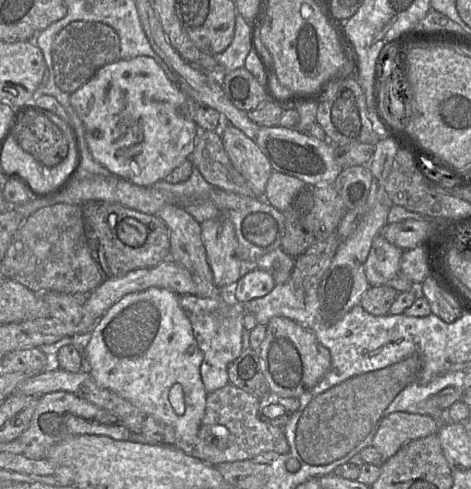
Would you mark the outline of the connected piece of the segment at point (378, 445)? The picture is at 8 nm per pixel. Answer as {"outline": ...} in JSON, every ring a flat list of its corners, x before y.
{"outline":[[393,412,382,420,372,445,381,453,384,460,387,460,404,444,438,431,439,423,431,416]]}

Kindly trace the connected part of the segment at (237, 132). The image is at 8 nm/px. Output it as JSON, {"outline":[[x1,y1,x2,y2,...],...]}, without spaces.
{"outline":[[227,123,220,130,225,151,255,196,263,197,272,167,260,147,240,129]]}

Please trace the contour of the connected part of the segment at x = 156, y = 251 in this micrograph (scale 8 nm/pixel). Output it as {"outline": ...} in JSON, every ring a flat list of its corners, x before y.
{"outline":[[101,200,83,203,81,207,91,255,105,279,152,268,169,259,169,228,157,215]]}

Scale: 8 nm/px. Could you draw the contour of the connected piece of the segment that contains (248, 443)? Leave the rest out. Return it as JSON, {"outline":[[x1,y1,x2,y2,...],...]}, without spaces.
{"outline":[[231,383,207,394,205,415,201,421,196,443,188,451,203,462,217,466,225,462,252,460,268,451,289,452,283,428,263,422,258,416,259,401]]}

